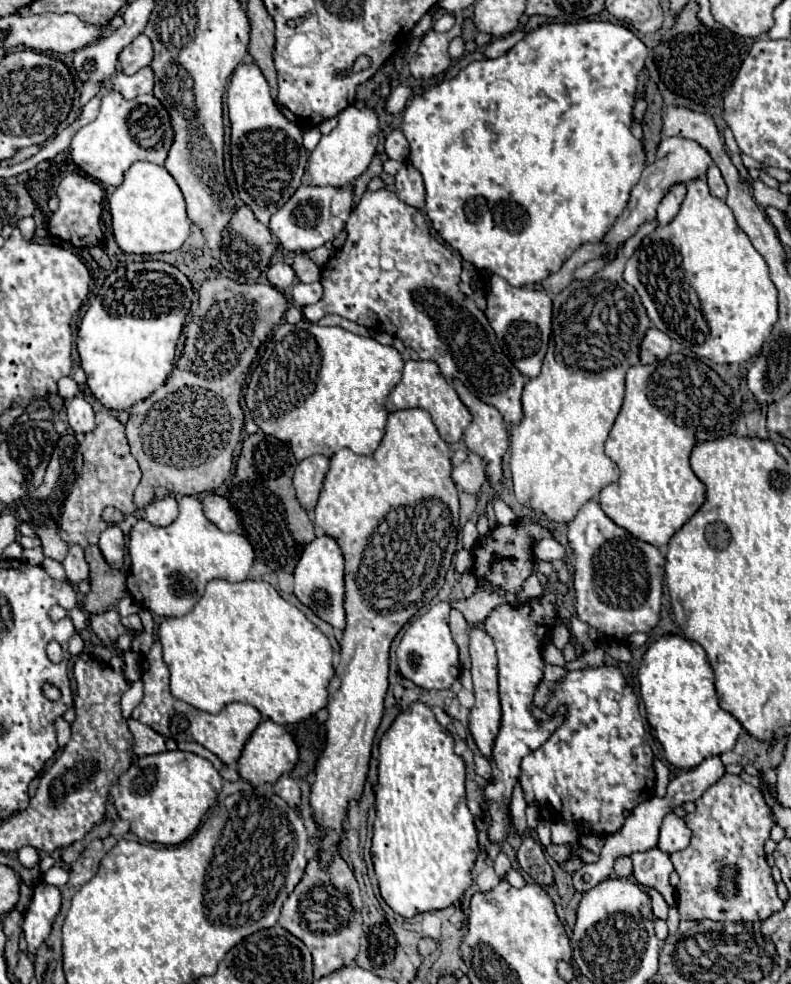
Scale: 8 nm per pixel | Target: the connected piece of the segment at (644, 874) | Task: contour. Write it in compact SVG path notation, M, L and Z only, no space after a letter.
M650 849L642 855L636 853L630 857L634 863L634 879L638 883L648 883L656 887L670 907L676 905L676 889L668 883L668 877L674 871L668 853L662 853L660 849Z

